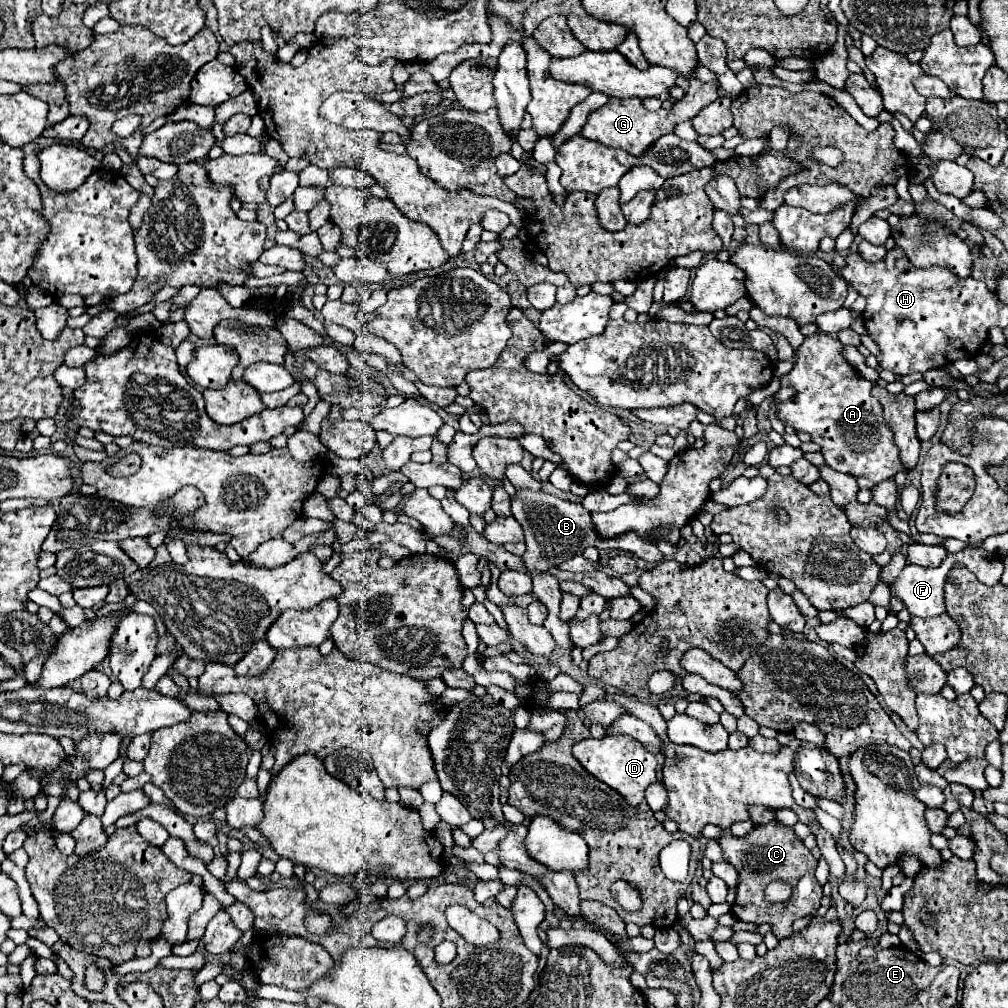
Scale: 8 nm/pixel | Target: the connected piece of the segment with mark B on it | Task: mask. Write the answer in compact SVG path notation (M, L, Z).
M517 488L517 494L511 496L511 514L523 526L523 532L525 532L527 550L521 558L523 558L523 564L527 566L527 570L529 570L529 576L533 578L533 596L549 608L549 616L547 616L543 626L551 632L555 642L563 648L573 648L573 642L569 640L567 622L557 618L561 590L559 590L559 580L555 580L551 574L547 574L547 570L551 566L557 566L563 560L567 560L569 552L583 552L587 546L625 550L625 552L631 552L633 556L637 556L641 560L647 560L647 562L661 562L663 560L663 554L657 550L657 544L653 540L647 540L647 538L635 534L635 532L621 534L619 538L599 538L599 534L595 534L595 526L591 522L591 512L589 510L585 510L577 502L561 500L561 498L545 494L541 490L535 492L535 490L529 490L529 488Z

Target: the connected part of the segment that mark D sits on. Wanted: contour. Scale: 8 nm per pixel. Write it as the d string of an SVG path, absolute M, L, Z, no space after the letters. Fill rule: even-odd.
M603 736L603 738L587 738L573 746L573 756L579 764L591 772L595 778L615 788L631 806L639 806L645 802L643 792L657 780L657 758L651 754L641 742L635 742L627 736Z

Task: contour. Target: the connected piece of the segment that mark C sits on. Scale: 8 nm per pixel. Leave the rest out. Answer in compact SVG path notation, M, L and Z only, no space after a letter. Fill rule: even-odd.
M773 820L769 824L755 826L749 834L741 838L725 834L717 842L721 846L723 860L729 862L739 872L737 898L731 910L737 920L743 920L749 924L771 924L773 934L777 938L787 938L791 936L793 922L797 918L805 918L811 914L811 910L819 908L819 900L823 892L821 892L821 884L815 878L817 860L805 848L805 844L795 836L793 828L787 828L781 822ZM775 878L781 878L793 884L795 900L791 904L771 904L765 900L765 886Z

